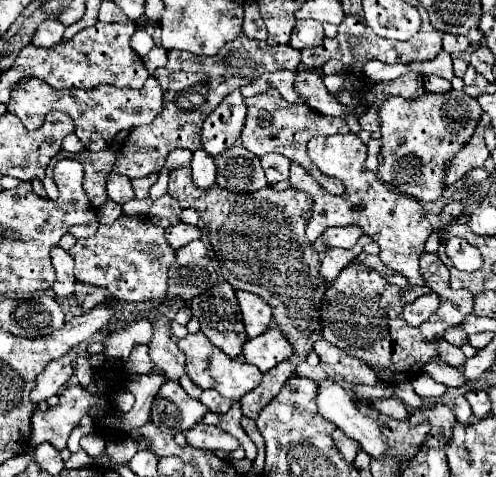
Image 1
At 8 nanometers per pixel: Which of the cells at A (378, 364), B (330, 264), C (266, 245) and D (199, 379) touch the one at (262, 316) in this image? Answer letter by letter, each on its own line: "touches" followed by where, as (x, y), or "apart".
A: apart
B: apart
C: touches (259, 297)
D: apart

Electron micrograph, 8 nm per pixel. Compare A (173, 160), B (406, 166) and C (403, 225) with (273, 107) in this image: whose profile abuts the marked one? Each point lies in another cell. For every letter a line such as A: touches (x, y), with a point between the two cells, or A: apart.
A: apart
B: apart
C: touches (319, 168)

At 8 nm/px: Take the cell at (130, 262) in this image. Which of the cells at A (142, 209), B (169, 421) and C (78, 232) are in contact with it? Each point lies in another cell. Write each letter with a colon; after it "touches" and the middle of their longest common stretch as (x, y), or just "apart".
A: touches (134, 215)
B: apart
C: touches (89, 236)

